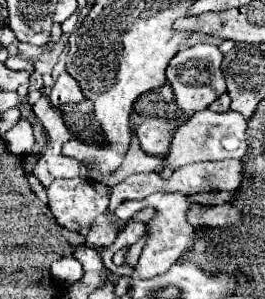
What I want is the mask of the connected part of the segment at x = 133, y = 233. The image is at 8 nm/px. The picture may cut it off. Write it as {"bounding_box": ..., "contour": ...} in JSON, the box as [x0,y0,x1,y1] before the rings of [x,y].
{"bounding_box":[100,219,146,276],"contour":[[[130,219],[128,225],[126,225],[126,229],[116,237],[116,241],[114,241],[110,247],[106,247],[106,249],[100,251],[100,255],[102,255],[104,263],[106,263],[106,267],[108,267],[111,272],[119,276],[130,276],[132,274],[134,268],[120,268],[119,266],[114,265],[112,262],[112,255],[114,255],[118,249],[122,249],[122,247],[134,245],[134,243],[144,235],[144,229],[146,229],[146,225],[144,225],[142,221]]]}

